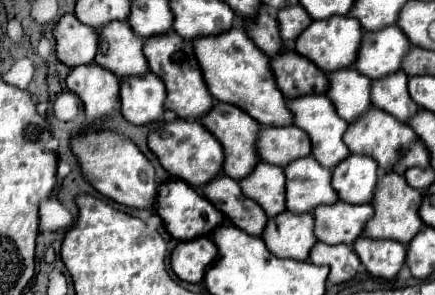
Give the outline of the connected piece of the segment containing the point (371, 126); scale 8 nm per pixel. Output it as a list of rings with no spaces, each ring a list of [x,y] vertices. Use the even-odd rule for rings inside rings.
[[[373,107],[369,109],[369,113],[363,113],[361,117],[357,117],[357,121],[349,123],[349,129],[345,131],[343,141],[345,145],[349,145],[351,153],[361,153],[361,155],[369,155],[377,161],[377,165],[383,171],[391,171],[393,163],[407,151],[407,147],[417,139],[417,135],[413,133],[413,129],[407,123],[401,123],[397,119],[393,119],[389,113]]]

